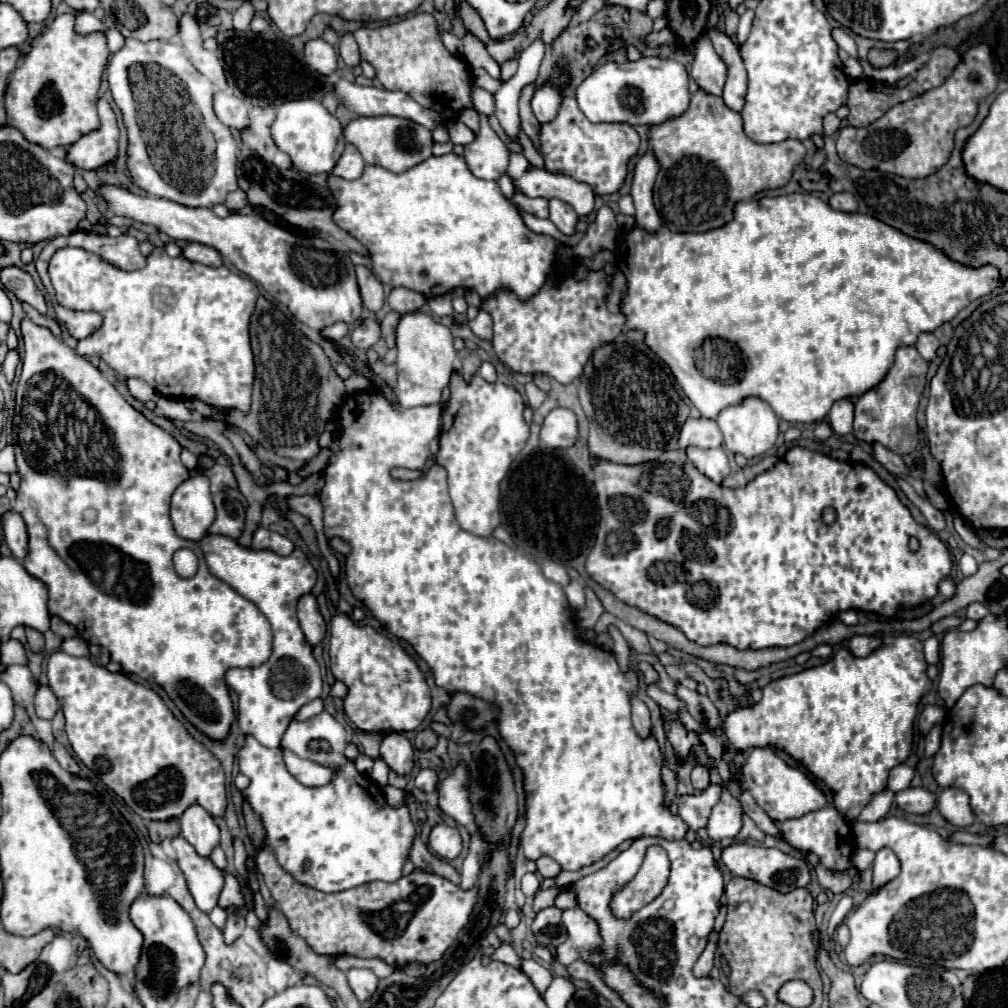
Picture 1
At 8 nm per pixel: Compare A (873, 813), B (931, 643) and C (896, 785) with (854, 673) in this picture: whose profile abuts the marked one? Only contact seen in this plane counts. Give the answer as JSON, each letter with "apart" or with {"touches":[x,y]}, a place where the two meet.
{"A":{"touches":[869,802]},"B":{"touches":[923,654]},"C":{"touches":[891,769]}}

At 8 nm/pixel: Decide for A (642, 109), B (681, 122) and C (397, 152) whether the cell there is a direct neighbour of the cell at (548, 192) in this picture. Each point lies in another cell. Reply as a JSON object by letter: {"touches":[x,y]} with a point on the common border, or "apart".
{"A":"apart","B":"apart","C":"apart"}

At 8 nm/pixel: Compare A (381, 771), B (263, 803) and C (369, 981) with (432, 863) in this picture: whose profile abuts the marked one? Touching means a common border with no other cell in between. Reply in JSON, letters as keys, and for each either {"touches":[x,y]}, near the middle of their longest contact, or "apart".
{"A":"apart","B":{"touches":[411,845]},"C":"apart"}

